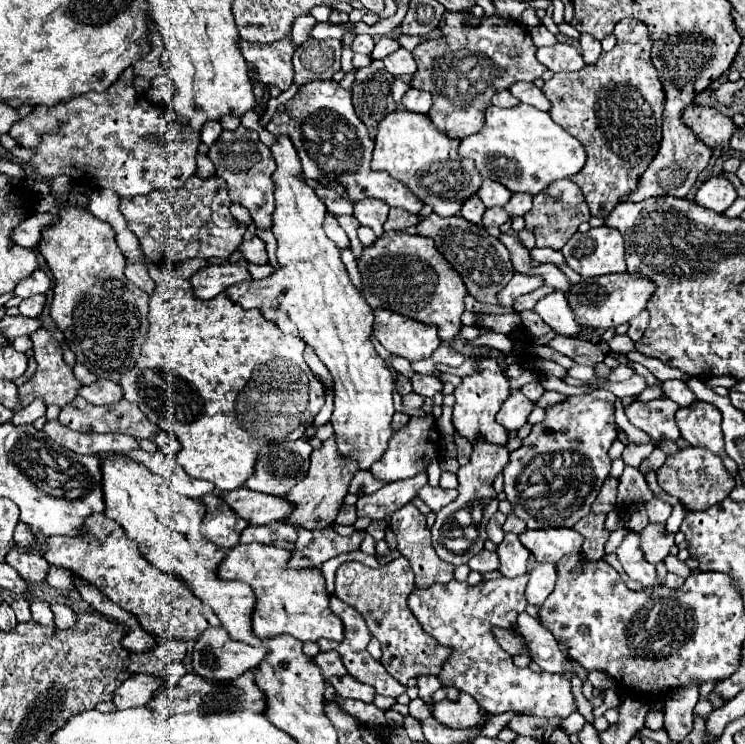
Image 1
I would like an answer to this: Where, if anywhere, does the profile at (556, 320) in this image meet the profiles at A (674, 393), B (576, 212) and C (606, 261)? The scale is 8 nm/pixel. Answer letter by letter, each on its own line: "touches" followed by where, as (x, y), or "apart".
A: apart
B: apart
C: apart

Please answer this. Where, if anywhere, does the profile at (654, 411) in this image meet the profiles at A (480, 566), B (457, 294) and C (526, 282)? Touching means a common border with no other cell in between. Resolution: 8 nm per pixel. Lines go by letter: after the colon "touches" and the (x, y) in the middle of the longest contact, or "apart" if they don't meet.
A: apart
B: apart
C: apart

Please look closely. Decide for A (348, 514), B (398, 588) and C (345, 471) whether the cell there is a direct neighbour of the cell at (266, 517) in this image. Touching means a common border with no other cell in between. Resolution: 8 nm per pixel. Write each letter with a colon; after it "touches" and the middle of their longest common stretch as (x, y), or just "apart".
A: apart
B: apart
C: touches (294, 507)

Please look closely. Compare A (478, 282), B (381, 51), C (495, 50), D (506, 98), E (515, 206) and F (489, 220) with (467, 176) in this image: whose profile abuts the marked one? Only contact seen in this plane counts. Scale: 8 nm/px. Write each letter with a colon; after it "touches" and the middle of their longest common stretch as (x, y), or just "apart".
A: touches (443, 215)
B: apart
C: touches (439, 130)
D: apart
E: apart
F: apart

